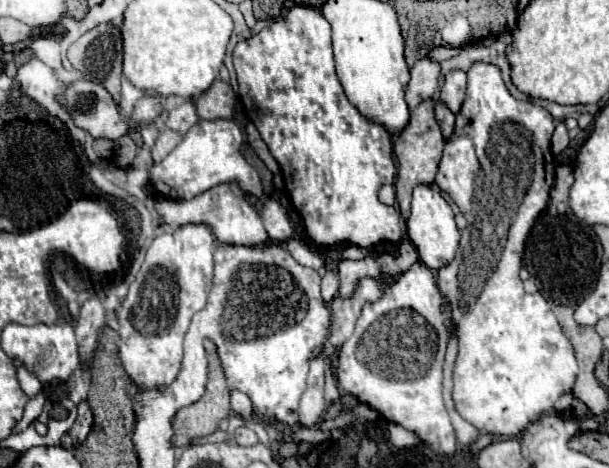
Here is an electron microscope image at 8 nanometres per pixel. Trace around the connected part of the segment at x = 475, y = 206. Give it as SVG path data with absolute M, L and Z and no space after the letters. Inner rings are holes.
M474 62L470 66L470 70L468 70L468 88L466 88L464 104L462 104L460 112L456 114L454 132L452 132L452 136L444 144L444 154L442 154L438 172L436 172L438 188L442 192L446 192L448 196L452 196L452 200L456 202L456 206L460 208L460 212L468 220L468 228L462 232L456 258L448 266L438 270L438 286L440 286L442 294L450 302L452 322L456 324L456 336L458 336L458 356L456 356L454 370L452 370L452 382L454 382L452 400L454 400L456 412L464 420L468 420L470 424L474 424L480 430L486 430L490 434L500 434L500 436L518 436L530 422L538 420L542 414L550 414L554 410L554 402L560 396L564 396L564 394L568 394L572 390L574 378L578 374L578 364L576 364L576 358L574 358L574 348L570 346L570 340L564 336L562 328L558 326L556 316L552 314L548 302L544 300L542 294L526 294L524 288L522 288L522 280L518 278L518 272L520 272L520 266L522 266L522 252L524 252L526 236L528 236L536 216L546 208L548 198L550 198L550 188L554 184L554 176L548 176L548 174L554 174L554 158L552 158L552 150L550 150L550 138L552 138L554 128L556 128L556 122L554 122L552 114L546 108L542 108L542 106L538 106L534 102L528 102L528 100L518 100L518 98L514 98L510 94L510 90L502 82L502 72L498 70L498 66L494 66L490 62Z

